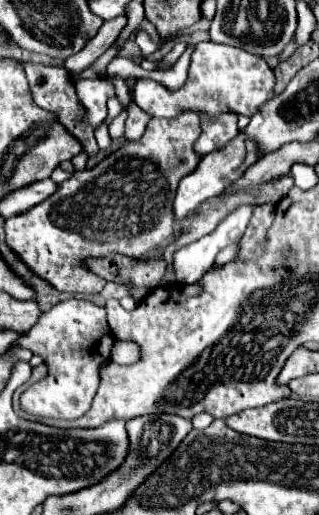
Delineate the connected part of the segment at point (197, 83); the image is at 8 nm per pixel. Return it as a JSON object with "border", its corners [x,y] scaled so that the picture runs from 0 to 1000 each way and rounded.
{"border":[[[671,80],[621,83],[608,91],[589,157],[571,173],[527,177],[470,153],[439,153],[420,169],[420,200],[476,227],[545,227],[558,216],[583,212],[646,223],[746,219],[784,227],[846,188],[859,188],[859,142],[840,122],[809,107],[784,107],[746,91],[690,87]]]}

